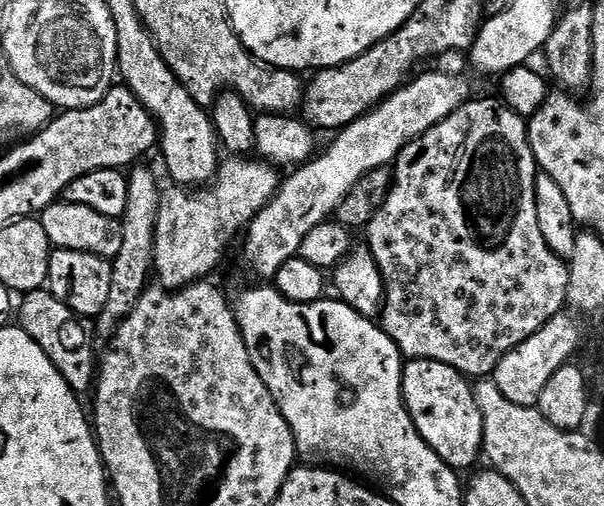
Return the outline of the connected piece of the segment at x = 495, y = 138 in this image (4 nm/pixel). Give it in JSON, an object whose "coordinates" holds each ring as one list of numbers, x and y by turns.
{"coordinates":[[467,101,443,121,423,132,423,136,411,140,411,144,404,146,392,167,393,186,389,190,389,195,385,197,383,204,375,212,375,216,371,216,369,225,363,230,368,250,379,268,385,285,385,301,381,304,379,315,381,329,387,336,391,336,391,340,406,359,422,358,442,362,473,380,481,380,492,375,499,360,503,360,507,352,511,352,516,346,523,344,523,340,539,332,543,324,550,322,567,306,565,298,568,265,549,246,544,232,539,228,539,217,536,216,536,180,539,167,529,146,526,119,500,101,497,102]]}

